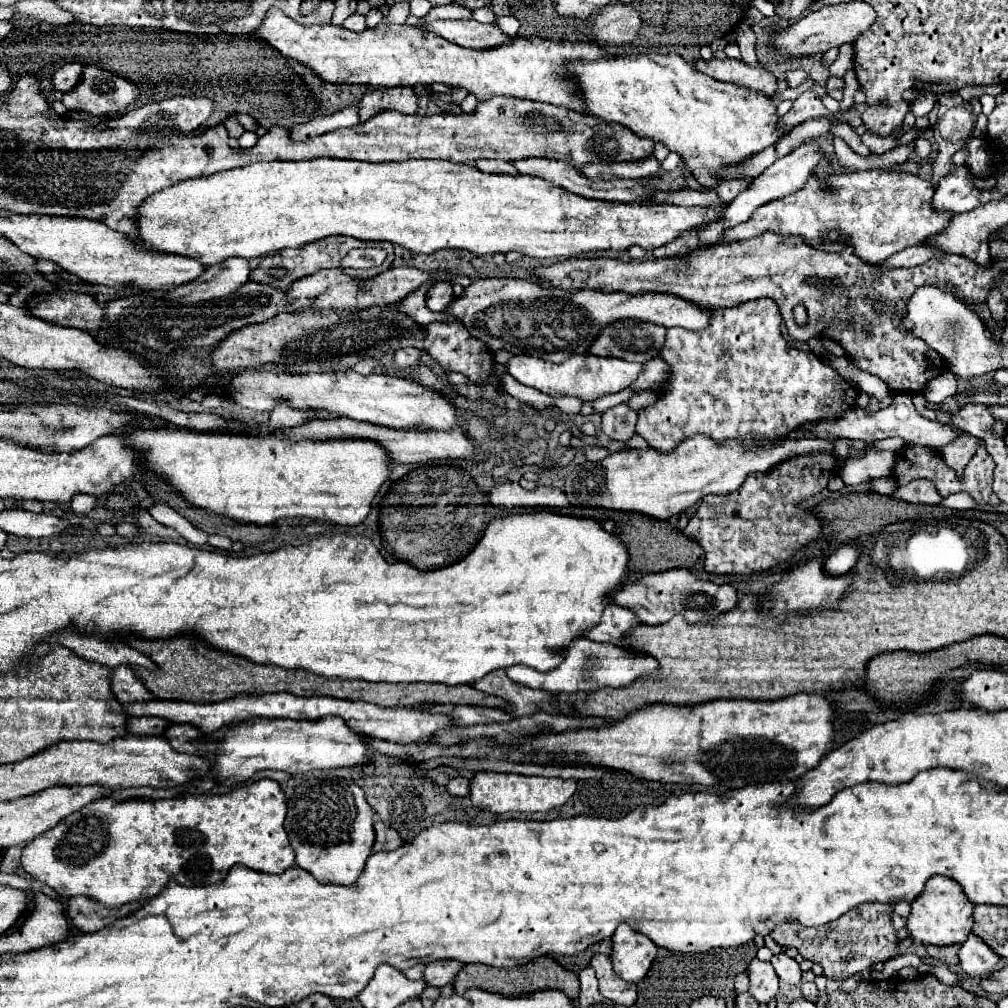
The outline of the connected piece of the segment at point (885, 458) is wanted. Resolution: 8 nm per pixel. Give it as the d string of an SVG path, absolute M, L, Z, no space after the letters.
M867 450L867 454L859 460L847 460L845 470L841 474L843 482L853 486L859 482L865 482L869 478L881 478L891 476L895 468L895 452L873 452Z

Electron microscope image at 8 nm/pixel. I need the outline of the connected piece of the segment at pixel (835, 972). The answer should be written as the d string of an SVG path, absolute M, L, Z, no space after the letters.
M863 904L847 914L843 914L835 922L827 922L821 926L803 926L799 922L779 924L771 938L779 946L793 946L805 960L811 960L823 966L827 978L849 978L875 962L885 962L891 956L897 956L897 932L891 926L891 904Z

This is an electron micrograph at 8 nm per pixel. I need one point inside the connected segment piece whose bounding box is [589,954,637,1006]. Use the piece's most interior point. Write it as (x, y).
(611, 987)

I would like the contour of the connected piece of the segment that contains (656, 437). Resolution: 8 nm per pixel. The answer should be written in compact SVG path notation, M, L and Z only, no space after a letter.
M751 300L751 302L745 302L737 308L725 308L725 310L715 310L711 316L709 316L709 326L705 330L683 330L683 328L669 328L667 330L667 336L665 336L665 344L659 352L659 358L665 360L665 364L669 366L669 376L665 380L665 392L661 392L657 396L657 400L653 404L649 404L647 408L639 410L639 422L637 422L637 434L643 436L651 448L655 448L657 452L671 452L675 450L685 438L689 436L695 436L695 434L705 434L709 438L713 438L717 444L723 444L727 438L745 438L745 436L761 436L761 438L767 438L767 440L783 440L789 436L789 432L801 428L803 424L809 424L809 422L819 422L819 420L837 420L841 418L847 410L855 408L857 404L857 396L859 392L853 390L853 386L843 378L839 376L837 370L833 370L827 362L821 360L821 356L813 354L813 352L804 352L795 347L787 346L785 338L781 336L781 316L779 316L779 308L773 300Z

